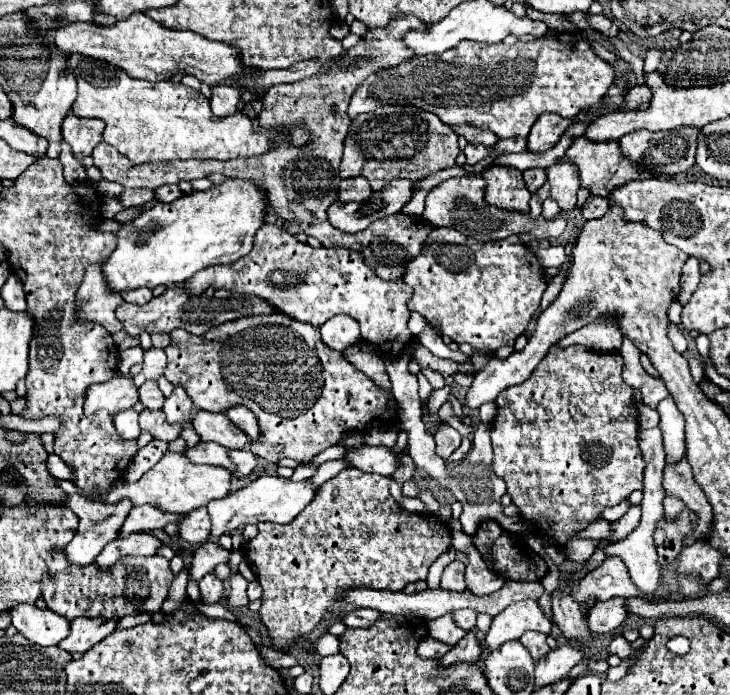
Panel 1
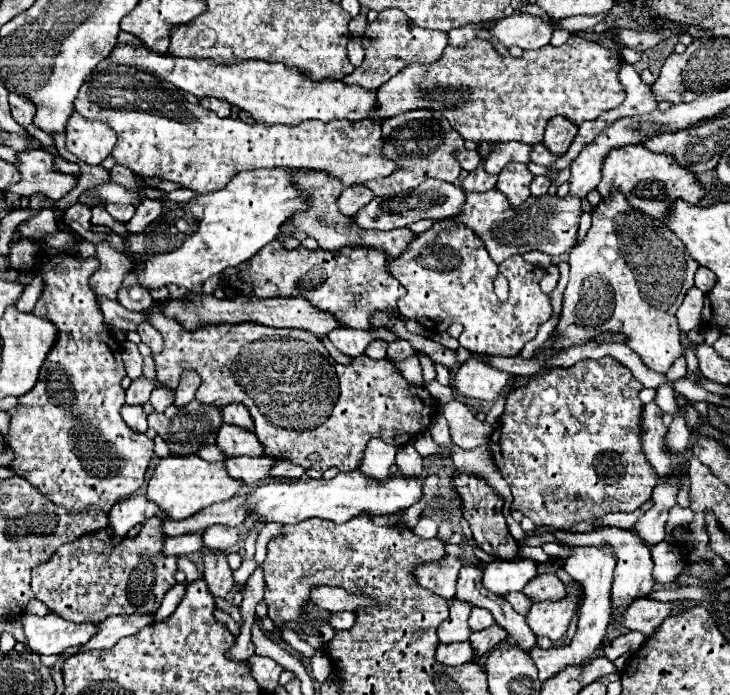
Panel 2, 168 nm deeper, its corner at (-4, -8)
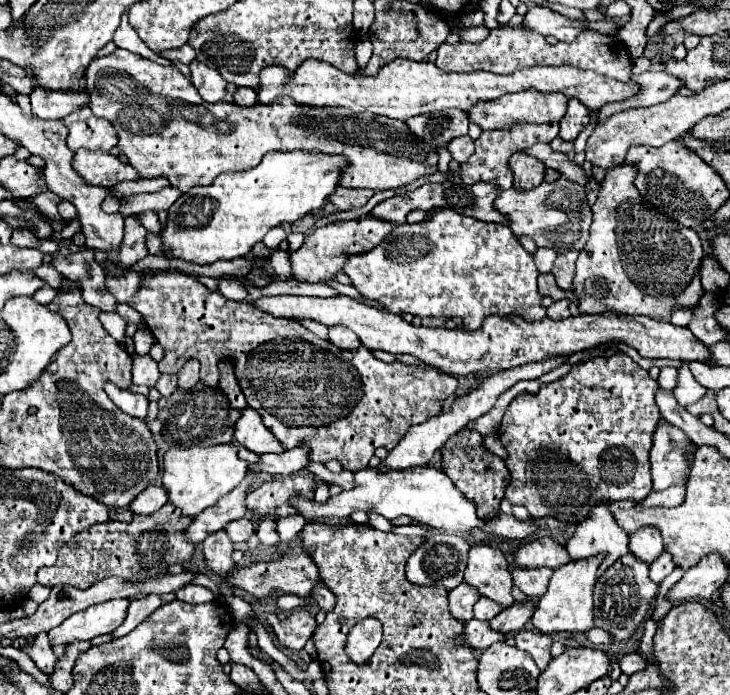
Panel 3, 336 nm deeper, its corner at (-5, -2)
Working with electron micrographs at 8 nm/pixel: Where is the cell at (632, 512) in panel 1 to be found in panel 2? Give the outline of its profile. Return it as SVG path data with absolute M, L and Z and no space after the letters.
M537 527L542 534L553 534L560 538L560 542L566 544L584 544L584 546L596 546L604 548L608 546L616 556L616 570L614 570L614 586L612 586L612 598L614 598L614 612L620 612L636 598L642 598L652 592L654 578L652 578L652 558L650 548L640 540L640 536L634 530L622 530L622 528L600 528L592 532L564 532L564 530L548 531L546 527Z

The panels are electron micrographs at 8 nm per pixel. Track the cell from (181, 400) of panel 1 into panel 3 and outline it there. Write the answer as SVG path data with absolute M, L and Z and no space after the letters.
M189 360L181 370L179 370L179 388L183 390L191 390L197 382L199 382L199 362L197 360Z

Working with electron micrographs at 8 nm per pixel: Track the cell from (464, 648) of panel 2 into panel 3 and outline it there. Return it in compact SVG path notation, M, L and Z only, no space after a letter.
M471 620L465 624L465 630L463 630L463 640L475 648L475 650L485 650L489 648L491 644L495 642L503 642L505 640L505 634L501 632L495 632L491 630L489 622L481 622L481 620Z

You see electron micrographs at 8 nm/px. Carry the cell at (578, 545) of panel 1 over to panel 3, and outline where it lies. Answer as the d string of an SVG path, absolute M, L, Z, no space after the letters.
M683 362L677 370L679 370L679 378L677 378L677 386L675 386L675 390L673 390L677 402L683 404L683 406L697 402L697 400L707 392L707 388L703 388L703 386L693 378L687 362Z

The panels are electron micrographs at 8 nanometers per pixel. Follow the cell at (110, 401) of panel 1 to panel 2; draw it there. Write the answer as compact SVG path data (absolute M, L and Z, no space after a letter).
M138 378L130 384L130 388L126 390L126 404L130 406L142 406L148 402L150 392L156 388L156 382L150 382L146 378Z

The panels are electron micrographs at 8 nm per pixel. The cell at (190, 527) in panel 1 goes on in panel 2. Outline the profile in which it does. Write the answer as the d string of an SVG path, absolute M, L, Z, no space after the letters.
M210 526L202 532L204 546L216 550L228 550L234 544L238 544L238 540L240 540L238 528L230 528L230 526Z

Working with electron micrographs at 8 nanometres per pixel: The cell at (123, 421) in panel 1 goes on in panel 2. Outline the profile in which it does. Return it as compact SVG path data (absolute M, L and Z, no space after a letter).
M122 406L122 418L134 432L144 434L146 428L148 428L146 414L144 414L142 406Z

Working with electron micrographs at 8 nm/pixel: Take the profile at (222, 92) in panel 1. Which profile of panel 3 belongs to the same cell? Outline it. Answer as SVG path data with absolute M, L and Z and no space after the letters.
M193 60L189 64L189 70L191 70L191 82L193 86L197 88L197 92L201 94L201 98L205 102L219 102L223 100L225 96L225 80L221 78L221 74L213 68L209 68L207 64L199 62L199 60Z

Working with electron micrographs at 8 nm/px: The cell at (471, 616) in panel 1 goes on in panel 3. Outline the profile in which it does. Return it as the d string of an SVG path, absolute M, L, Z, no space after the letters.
M479 598L479 602L475 604L475 618L477 620L491 620L495 618L499 612L503 610L503 606L499 602L493 602L489 598Z

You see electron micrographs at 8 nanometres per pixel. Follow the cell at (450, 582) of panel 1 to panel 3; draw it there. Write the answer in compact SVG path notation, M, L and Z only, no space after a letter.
M473 544L469 550L469 564L465 570L465 582L475 586L481 596L491 598L505 608L511 606L511 572L505 554L491 544Z

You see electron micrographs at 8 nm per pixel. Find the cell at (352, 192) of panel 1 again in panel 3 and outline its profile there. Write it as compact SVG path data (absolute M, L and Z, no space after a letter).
M339 188L333 190L333 194L329 196L329 202L337 208L337 210L353 210L353 208L361 208L367 204L367 200L371 198L371 190L355 190L355 188Z

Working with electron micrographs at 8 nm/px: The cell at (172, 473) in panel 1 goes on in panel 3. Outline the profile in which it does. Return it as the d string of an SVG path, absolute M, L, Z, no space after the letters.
M237 444L217 446L191 446L171 448L163 458L163 486L169 492L169 502L175 504L185 516L197 516L213 506L219 498L229 494L247 474L249 464L237 456Z

